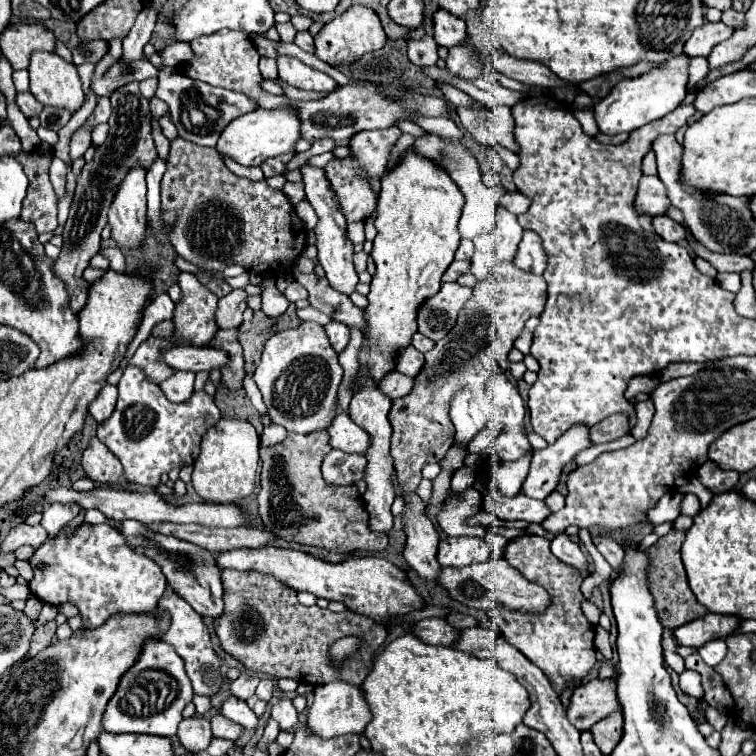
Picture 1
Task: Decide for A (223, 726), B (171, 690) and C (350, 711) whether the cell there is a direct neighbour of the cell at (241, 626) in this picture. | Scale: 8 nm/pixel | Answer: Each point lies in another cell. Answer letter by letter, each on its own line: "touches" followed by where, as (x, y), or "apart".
A: apart
B: apart
C: touches (339, 679)

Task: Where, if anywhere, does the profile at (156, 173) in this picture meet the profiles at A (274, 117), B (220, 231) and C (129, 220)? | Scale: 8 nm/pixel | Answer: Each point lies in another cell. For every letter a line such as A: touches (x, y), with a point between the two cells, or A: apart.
A: apart
B: touches (160, 188)
C: touches (146, 194)

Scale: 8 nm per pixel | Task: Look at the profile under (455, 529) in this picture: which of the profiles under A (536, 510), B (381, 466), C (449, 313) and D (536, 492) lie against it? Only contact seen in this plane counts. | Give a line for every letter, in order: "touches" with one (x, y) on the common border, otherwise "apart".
A: touches (482, 501)
B: apart
C: apart
D: apart

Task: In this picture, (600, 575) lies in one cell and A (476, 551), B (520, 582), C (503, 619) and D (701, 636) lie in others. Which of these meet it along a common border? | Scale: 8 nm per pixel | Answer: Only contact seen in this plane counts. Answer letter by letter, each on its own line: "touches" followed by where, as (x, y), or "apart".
A: apart
B: apart
C: touches (580, 587)
D: apart

